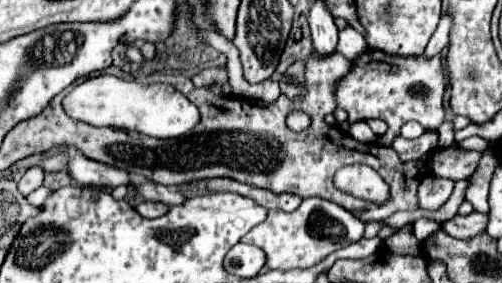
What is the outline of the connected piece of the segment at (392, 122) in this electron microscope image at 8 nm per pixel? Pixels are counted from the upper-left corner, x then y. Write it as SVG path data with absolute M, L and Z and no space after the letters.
M367 49L365 53L351 59L351 71L337 81L335 103L339 109L345 109L349 121L343 123L347 131L349 123L363 121L369 117L383 119L389 125L385 135L385 145L391 145L393 137L399 135L399 129L407 121L421 123L427 131L435 131L445 121L443 95L447 89L447 77L443 69L441 55L393 55L379 49Z

